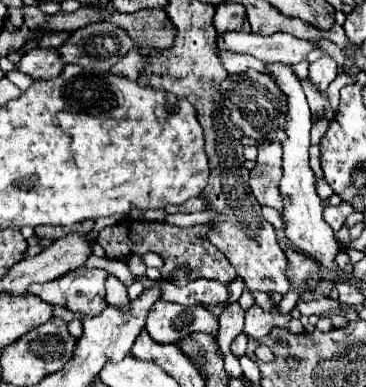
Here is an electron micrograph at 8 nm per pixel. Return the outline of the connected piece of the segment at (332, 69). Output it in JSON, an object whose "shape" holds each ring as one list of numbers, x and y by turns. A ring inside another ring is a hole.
{"shape":[[321,57,319,61,311,63,309,67,309,83,319,91,327,93,329,83,337,77,337,63,331,57]]}

